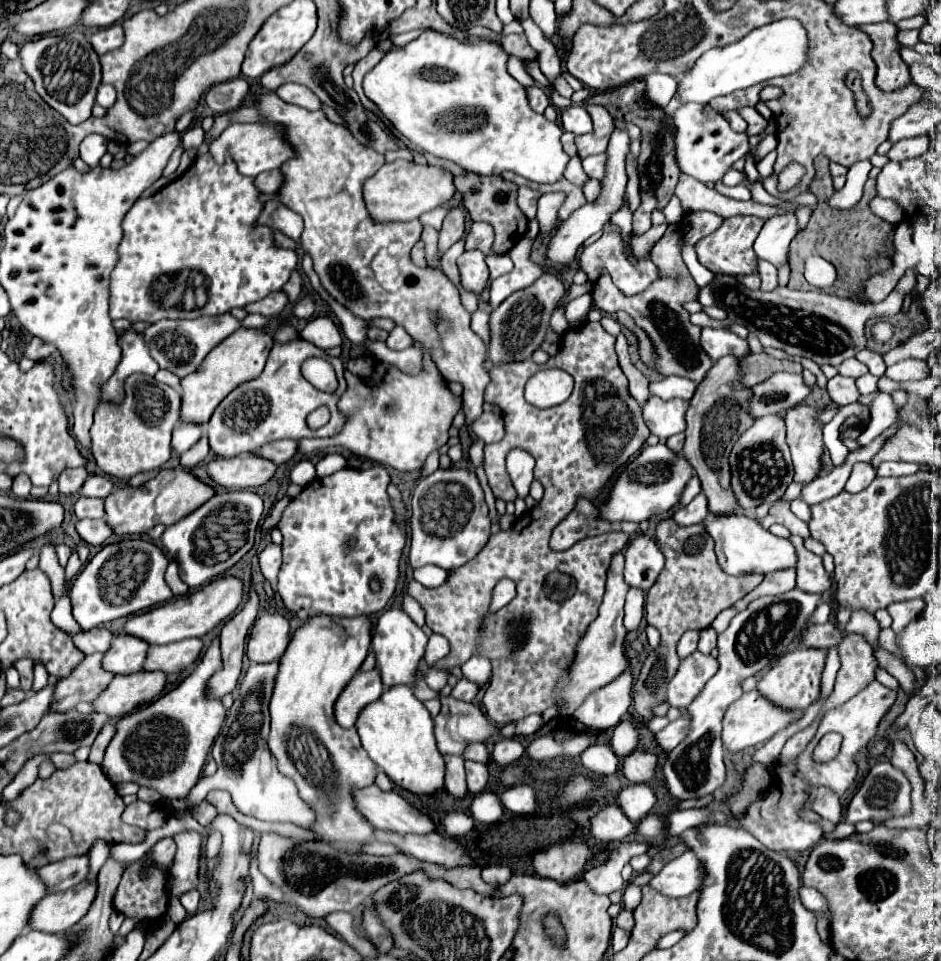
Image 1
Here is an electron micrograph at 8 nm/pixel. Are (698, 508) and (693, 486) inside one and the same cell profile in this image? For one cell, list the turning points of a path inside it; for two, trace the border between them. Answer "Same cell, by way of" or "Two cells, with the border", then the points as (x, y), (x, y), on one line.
Two cells, with the border (678, 506), (685, 507), (689, 505), (702, 491)

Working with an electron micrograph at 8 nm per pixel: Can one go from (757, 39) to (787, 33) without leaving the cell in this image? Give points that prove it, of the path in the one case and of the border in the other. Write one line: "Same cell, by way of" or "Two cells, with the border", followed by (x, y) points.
Same cell, by way of (758, 37)

